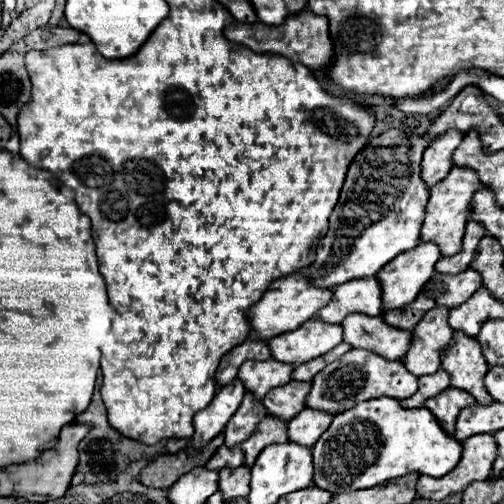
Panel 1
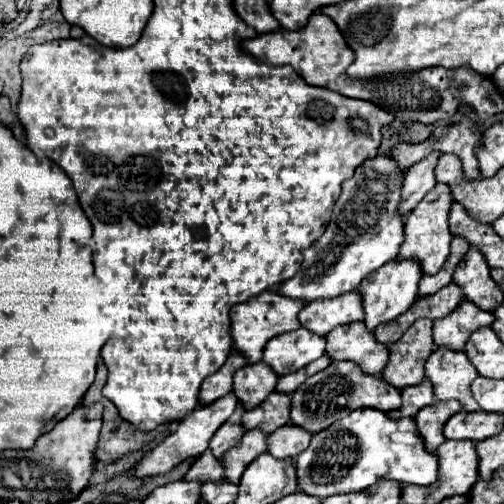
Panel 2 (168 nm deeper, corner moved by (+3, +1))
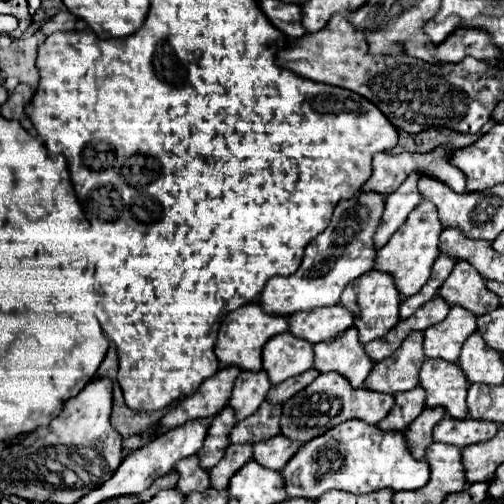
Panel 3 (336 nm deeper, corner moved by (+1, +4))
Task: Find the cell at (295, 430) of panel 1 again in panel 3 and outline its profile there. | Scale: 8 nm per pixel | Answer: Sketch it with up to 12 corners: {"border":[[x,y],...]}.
{"border":[[286,436],[254,444],[254,460],[280,472],[302,444]]}

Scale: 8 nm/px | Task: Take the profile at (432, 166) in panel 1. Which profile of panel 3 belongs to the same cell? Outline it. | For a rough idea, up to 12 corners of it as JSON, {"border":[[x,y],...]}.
{"border":[[408,176],[384,202],[374,234],[382,248],[418,206],[420,176]]}

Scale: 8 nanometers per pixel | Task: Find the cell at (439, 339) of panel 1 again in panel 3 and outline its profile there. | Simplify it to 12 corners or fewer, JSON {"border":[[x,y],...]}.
{"border":[[412,332],[364,388],[398,394],[418,386],[424,334]]}

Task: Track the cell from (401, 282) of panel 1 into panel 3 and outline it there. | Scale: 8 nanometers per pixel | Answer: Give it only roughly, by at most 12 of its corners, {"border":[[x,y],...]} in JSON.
{"border":[[370,270],[338,304],[356,316],[360,344],[398,324],[390,274]]}

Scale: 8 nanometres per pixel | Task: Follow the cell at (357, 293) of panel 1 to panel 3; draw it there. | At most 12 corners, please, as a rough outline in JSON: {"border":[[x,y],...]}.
{"border":[[342,306],[296,312],[288,332],[310,344],[334,340],[354,324]]}

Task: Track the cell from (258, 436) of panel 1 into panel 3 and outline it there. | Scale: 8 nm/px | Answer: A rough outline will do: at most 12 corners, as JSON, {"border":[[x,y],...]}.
{"border":[[230,444],[224,458],[208,470],[210,488],[226,480],[252,458],[252,444]]}

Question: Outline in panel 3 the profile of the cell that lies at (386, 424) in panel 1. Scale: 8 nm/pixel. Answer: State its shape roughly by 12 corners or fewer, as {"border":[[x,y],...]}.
{"border":[[348,420],[280,472],[288,498],[418,490],[404,432]]}

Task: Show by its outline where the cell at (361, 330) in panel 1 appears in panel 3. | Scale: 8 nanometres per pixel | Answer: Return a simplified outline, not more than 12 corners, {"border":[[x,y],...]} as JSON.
{"border":[[348,328],[314,344],[314,368],[362,388],[374,362]]}

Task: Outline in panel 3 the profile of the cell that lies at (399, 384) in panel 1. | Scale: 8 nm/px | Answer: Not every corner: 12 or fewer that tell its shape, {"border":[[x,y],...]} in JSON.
{"border":[[320,374],[284,402],[280,434],[310,442],[346,420],[378,424],[394,396]]}

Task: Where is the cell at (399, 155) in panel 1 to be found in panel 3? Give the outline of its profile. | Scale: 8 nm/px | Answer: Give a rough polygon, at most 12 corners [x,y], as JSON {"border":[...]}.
{"border":[[384,196],[340,202],[298,272],[258,298],[270,316],[338,304],[372,270]]}

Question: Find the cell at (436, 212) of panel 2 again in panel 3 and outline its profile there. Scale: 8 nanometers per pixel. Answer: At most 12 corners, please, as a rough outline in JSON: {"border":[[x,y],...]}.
{"border":[[422,200],[378,250],[374,268],[416,294],[438,258],[442,228]]}

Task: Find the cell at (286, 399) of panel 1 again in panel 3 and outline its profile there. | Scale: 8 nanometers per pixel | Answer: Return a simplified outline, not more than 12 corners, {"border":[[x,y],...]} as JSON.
{"border":[[264,402],[234,426],[230,444],[278,436],[280,404]]}

